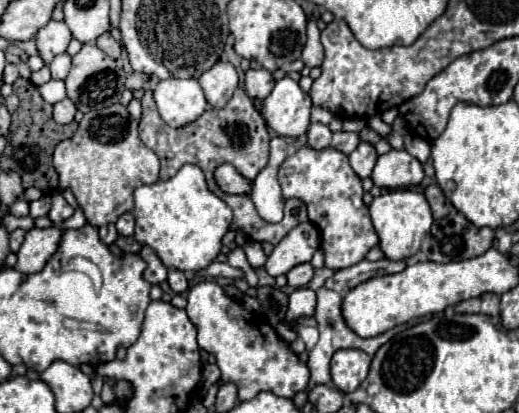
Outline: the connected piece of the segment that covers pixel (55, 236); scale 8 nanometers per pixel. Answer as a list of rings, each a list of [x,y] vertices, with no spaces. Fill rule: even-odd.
[[[57,226],[49,228],[31,228],[25,236],[25,242],[21,244],[17,252],[17,266],[19,272],[39,272],[47,264],[47,260],[57,252],[61,242],[63,230]]]

